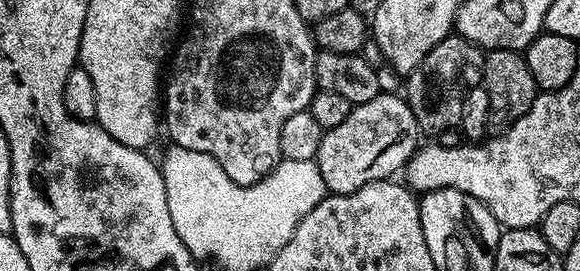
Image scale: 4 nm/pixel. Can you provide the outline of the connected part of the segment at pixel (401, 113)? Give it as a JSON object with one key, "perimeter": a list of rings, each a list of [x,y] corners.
{"perimeter":[[[382,92],[371,100],[356,103],[343,124],[321,135],[315,161],[326,191],[346,194],[355,192],[355,188],[363,188],[363,184],[392,179],[396,175],[393,173],[404,171],[409,159],[417,153],[417,137],[422,137],[422,134],[408,102],[400,93]]]}

